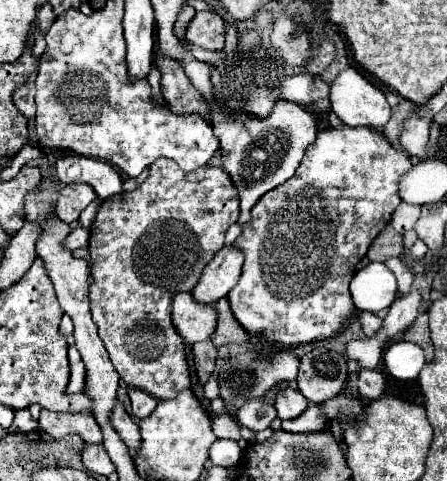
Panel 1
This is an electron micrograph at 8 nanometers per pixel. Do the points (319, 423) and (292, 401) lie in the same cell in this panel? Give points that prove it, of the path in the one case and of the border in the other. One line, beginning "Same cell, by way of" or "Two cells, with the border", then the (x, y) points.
Two cells, with the border (283, 421), (300, 417), (300, 415), (304, 413), (304, 411), (310, 406), (310, 404)

